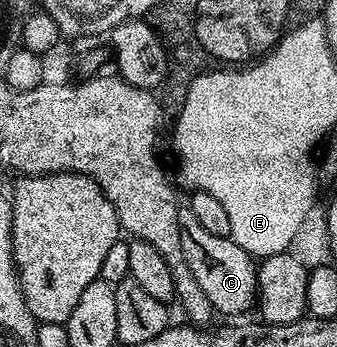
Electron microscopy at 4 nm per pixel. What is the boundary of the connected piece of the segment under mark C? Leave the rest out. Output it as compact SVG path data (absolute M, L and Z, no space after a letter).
M187 206L179 207L179 226L183 238L183 250L195 274L195 282L203 286L203 294L211 298L214 313L225 316L237 316L249 307L254 307L257 298L257 269L254 257L244 252L228 235L203 230L199 218L191 214Z

